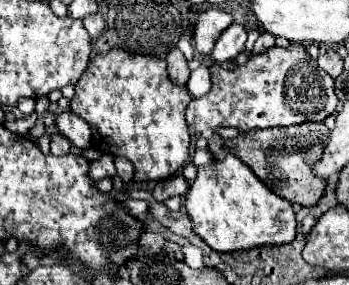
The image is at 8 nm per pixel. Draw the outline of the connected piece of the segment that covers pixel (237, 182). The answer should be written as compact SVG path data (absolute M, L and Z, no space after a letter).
M229 155L223 161L213 161L199 169L197 179L185 195L185 209L197 235L219 253L259 245L283 245L295 239L295 213L291 203L269 191L237 155Z

